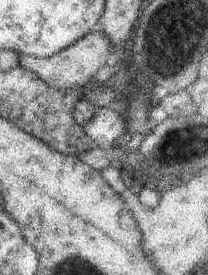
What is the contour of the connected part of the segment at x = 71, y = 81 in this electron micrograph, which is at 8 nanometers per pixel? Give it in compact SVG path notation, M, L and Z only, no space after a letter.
M89 32L81 39L73 42L65 49L54 53L46 58L36 58L21 54L19 61L21 67L36 73L43 81L52 88L68 90L69 88L79 89L93 80L94 75L105 64L112 60L114 47L109 38L101 32Z

